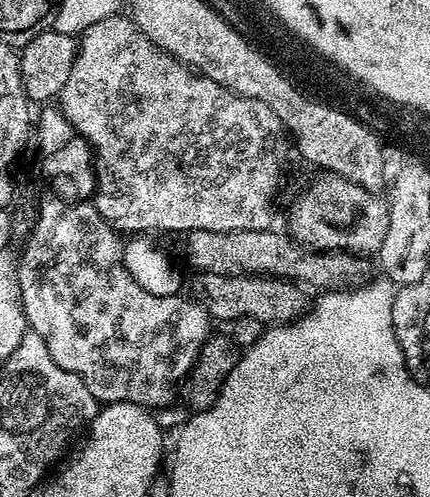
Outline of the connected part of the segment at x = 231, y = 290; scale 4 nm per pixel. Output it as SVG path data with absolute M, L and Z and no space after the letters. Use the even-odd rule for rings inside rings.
M197 272L188 283L188 291L195 303L210 314L211 320L229 321L236 317L256 317L264 325L293 323L308 310L307 292L297 282L273 277L253 275L221 275L220 273Z

